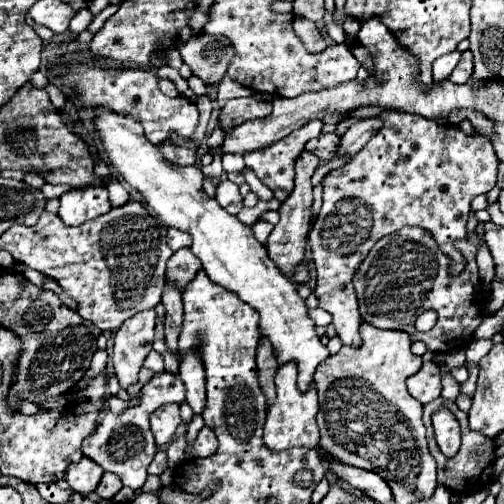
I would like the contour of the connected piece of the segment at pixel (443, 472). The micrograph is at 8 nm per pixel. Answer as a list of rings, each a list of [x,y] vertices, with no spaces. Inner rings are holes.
[[[440,396],[440,398],[432,400],[430,404],[426,404],[424,406],[424,426],[426,426],[429,451],[434,456],[436,464],[438,464],[438,484],[442,484],[442,486],[446,486],[446,488],[450,488],[450,490],[454,490],[458,494],[468,494],[468,492],[474,492],[474,490],[482,490],[492,480],[494,444],[492,444],[492,440],[488,436],[468,428],[468,416],[462,410],[458,410],[458,406],[454,402],[448,402],[448,400],[444,400]],[[440,408],[448,408],[456,416],[456,420],[460,422],[460,428],[462,428],[462,444],[460,444],[460,450],[456,452],[456,456],[452,456],[452,458],[446,458],[441,453],[434,437],[434,430],[432,430],[432,414],[436,410],[440,410]]]

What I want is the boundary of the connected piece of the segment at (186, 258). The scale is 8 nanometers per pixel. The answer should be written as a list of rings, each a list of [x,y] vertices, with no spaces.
[[[180,248],[170,256],[166,276],[170,280],[176,280],[182,288],[182,284],[192,280],[192,276],[196,276],[198,270],[200,270],[200,260],[196,260],[192,250],[190,248]]]

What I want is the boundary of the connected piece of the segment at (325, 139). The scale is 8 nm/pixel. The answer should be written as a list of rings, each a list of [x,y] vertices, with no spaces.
[[[322,132],[320,136],[308,140],[308,144],[306,144],[306,148],[322,160],[330,160],[338,152],[338,146],[340,146],[340,136],[334,132],[332,134]]]

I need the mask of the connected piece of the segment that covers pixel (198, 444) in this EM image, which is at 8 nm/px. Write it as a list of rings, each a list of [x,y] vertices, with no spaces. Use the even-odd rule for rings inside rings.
[[[202,428],[196,442],[194,442],[194,448],[192,448],[192,456],[196,458],[206,458],[210,454],[214,454],[218,448],[218,440],[216,440],[216,434],[212,432],[212,428]]]

